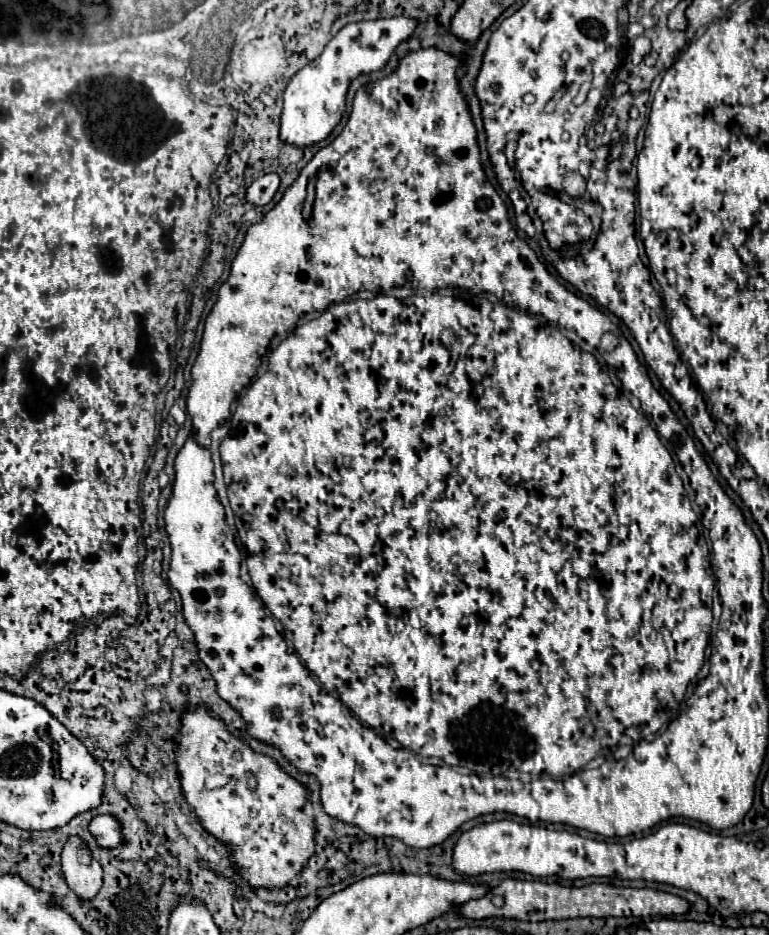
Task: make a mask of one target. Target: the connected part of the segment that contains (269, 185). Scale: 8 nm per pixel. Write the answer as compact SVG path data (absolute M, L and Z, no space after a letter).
M265 173L257 177L247 189L247 201L253 205L267 205L279 189L277 173Z

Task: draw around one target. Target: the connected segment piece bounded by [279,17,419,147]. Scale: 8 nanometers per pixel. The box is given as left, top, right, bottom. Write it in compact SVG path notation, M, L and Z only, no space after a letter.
M393 17L345 25L329 41L321 57L313 59L303 69L299 69L289 81L283 93L285 105L281 113L279 139L295 147L311 147L327 139L335 125L341 121L341 115L345 111L345 95L349 81L353 81L361 73L381 69L389 61L395 47L413 33L417 23L419 21L411 17Z

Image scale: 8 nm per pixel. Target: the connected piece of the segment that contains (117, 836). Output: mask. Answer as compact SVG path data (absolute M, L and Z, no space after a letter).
M111 815L93 817L89 823L89 831L97 839L99 847L111 849L121 843L121 827L119 827L117 819L113 819Z

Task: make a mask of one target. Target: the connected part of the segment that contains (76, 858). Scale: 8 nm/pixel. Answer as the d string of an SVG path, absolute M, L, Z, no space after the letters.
M71 837L65 843L61 867L69 889L79 899L93 899L93 895L101 889L101 865L89 855L79 837Z

